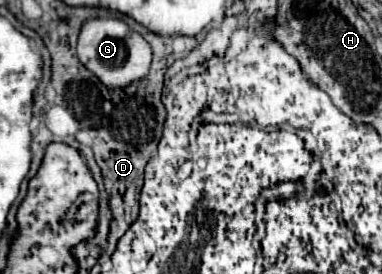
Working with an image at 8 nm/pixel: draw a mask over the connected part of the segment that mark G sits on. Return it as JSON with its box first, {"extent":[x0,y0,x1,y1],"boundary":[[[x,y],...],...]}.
{"extent":[78,18,152,90],"boundary":[[[92,18],[84,22],[78,36],[78,60],[98,76],[98,80],[110,90],[120,90],[148,74],[152,50],[150,44],[122,20],[116,18]]]}

